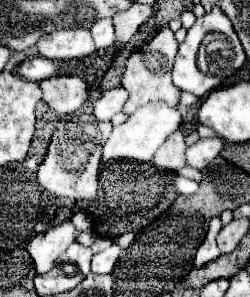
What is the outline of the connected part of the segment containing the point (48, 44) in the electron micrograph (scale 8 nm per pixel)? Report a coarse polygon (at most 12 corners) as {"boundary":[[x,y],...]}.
{"boundary":[[61,29],[41,37],[37,51],[51,61],[91,55],[89,29]]}

